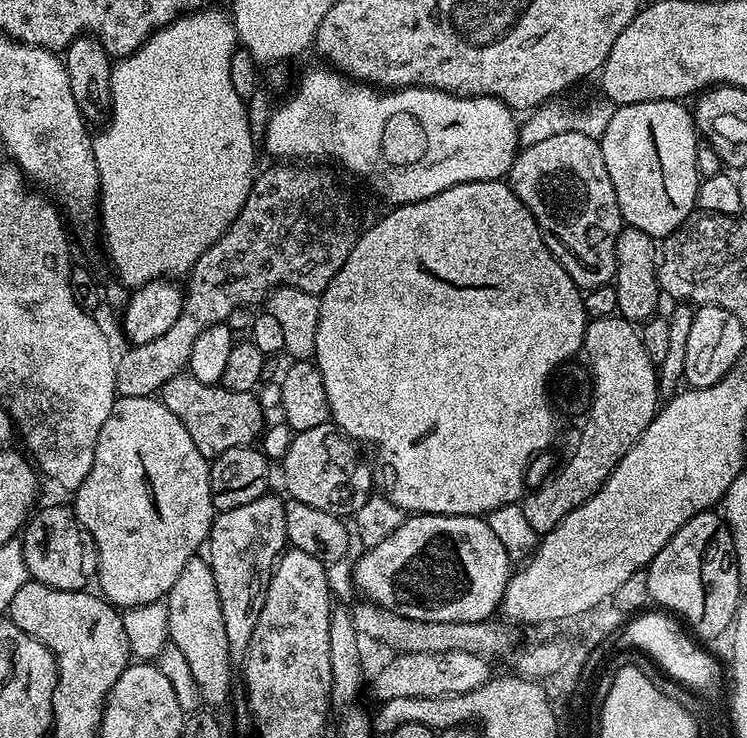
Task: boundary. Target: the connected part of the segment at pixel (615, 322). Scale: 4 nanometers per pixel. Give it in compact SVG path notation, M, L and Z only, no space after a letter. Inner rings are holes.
M619 314L588 320L584 326L582 352L583 355L588 355L586 364L590 369L592 399L583 417L585 420L580 428L580 437L577 438L568 461L561 468L559 465L549 479L537 488L531 489L522 500L526 522L530 522L530 526L534 526L538 534L554 530L554 526L562 518L566 518L566 514L570 514L575 508L586 503L608 481L608 475L612 473L614 466L618 466L618 462L622 462L626 450L634 447L640 435L646 430L646 426L650 426L662 400L657 365L650 362L650 354L646 354L646 346L642 346L640 328L633 321L625 320Z

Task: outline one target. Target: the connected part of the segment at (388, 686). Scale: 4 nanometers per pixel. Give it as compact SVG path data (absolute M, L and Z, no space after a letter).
M466 650L453 652L402 652L391 657L393 660L372 680L372 692L377 701L392 698L438 699L440 696L460 696L478 690L494 672L489 657L466 654Z

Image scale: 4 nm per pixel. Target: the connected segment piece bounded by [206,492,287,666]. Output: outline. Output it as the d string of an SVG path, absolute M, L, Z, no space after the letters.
M274 492L264 493L258 499L233 510L217 513L212 522L206 552L208 548L208 561L222 603L222 620L231 665L243 665L248 655L250 638L261 613L272 569L287 545L285 528L285 501L280 500Z

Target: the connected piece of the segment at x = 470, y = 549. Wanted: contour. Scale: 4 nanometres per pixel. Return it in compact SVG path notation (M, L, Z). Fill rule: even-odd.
M412 514L378 546L361 551L356 564L356 584L367 599L379 608L399 616L422 622L465 624L489 619L499 609L514 561L506 554L506 546L490 530L487 519L479 516L425 516Z

